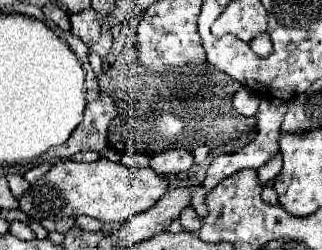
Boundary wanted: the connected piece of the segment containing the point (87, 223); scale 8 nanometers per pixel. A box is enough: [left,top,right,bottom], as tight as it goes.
[75,215,100,232]

